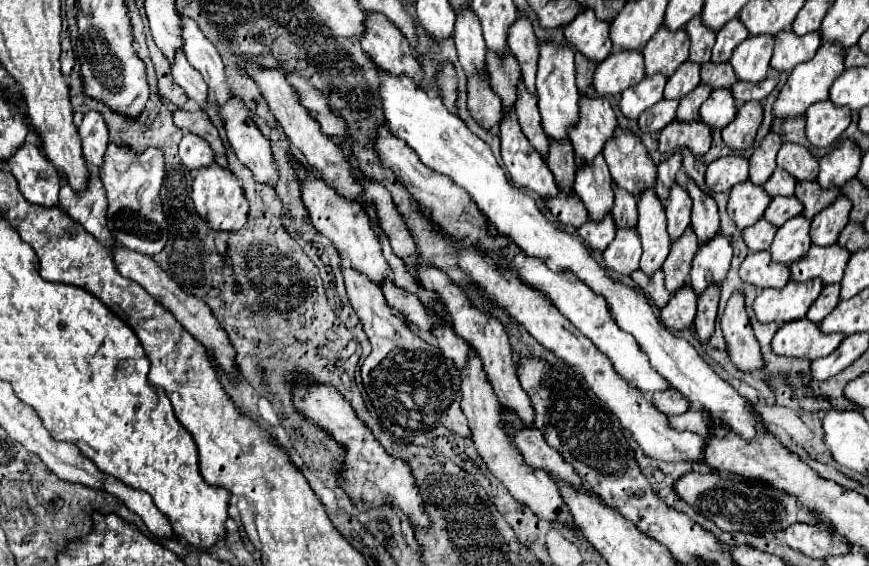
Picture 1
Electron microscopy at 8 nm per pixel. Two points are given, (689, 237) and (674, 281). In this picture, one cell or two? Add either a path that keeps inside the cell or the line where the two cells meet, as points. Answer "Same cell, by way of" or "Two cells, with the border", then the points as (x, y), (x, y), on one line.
Same cell, by way of (677, 253), (669, 279)

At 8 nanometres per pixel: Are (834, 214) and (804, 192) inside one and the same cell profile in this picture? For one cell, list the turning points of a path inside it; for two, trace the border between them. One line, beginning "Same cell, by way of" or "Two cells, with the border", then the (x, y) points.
Two cells, with the border (811, 221), (816, 214), (824, 211), (824, 208), (828, 208), (830, 204), (833, 204), (841, 196)

